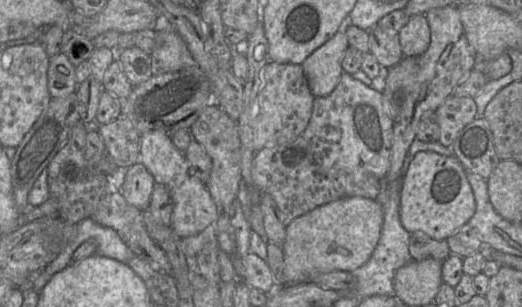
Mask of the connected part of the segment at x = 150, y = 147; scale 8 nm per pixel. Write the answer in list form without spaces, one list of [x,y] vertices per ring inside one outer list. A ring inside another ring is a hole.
[[[150,130],[140,136],[139,162],[152,174],[155,183],[165,185],[172,197],[174,208],[170,226],[181,238],[195,236],[211,229],[217,219],[217,207],[207,186],[190,174],[184,153],[172,143],[171,138],[161,130]]]

